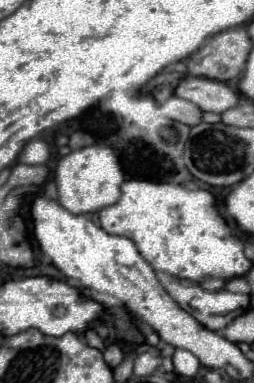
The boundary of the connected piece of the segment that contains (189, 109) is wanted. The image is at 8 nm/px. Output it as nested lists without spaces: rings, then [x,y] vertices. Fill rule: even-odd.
[[[172,96],[168,102],[164,102],[164,116],[170,120],[188,124],[188,126],[196,126],[196,124],[200,124],[202,110],[188,100]]]

